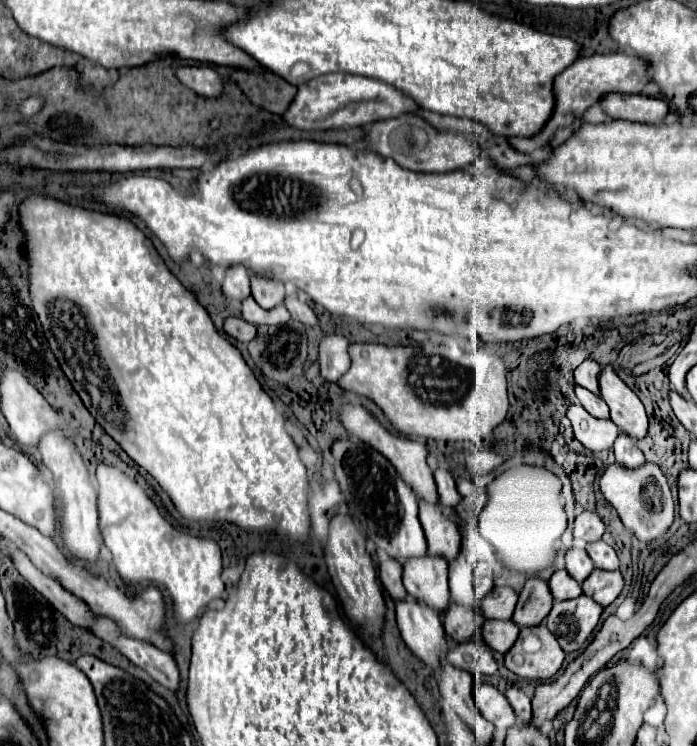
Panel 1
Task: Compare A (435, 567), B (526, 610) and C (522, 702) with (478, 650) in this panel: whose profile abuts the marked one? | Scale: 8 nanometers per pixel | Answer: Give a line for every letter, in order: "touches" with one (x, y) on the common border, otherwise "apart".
A: apart
B: apart
C: apart

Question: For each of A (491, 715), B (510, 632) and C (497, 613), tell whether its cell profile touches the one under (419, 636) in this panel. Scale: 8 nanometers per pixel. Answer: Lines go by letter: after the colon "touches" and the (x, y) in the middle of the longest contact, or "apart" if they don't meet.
A: apart
B: apart
C: apart

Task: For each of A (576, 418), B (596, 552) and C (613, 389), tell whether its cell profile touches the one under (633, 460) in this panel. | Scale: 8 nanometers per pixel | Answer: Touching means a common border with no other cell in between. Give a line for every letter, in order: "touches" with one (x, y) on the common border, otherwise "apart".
A: touches (615, 440)
B: apart
C: touches (628, 435)

